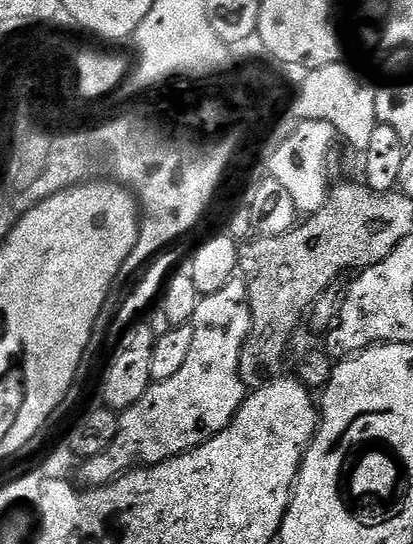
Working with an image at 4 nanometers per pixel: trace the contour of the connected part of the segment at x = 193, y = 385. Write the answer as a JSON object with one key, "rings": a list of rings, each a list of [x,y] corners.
{"rings":[[[244,279],[229,280],[223,290],[202,296],[191,323],[195,334],[183,366],[171,378],[150,384],[147,394],[143,394],[135,406],[120,413],[111,446],[80,465],[82,485],[102,488],[135,468],[158,464],[187,450],[195,450],[195,446],[215,438],[215,434],[233,421],[233,415],[247,395],[247,386],[241,381],[239,358],[253,325]]]}

